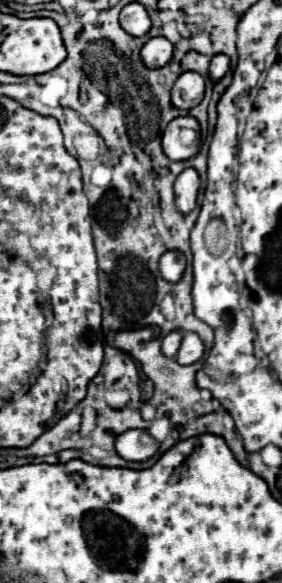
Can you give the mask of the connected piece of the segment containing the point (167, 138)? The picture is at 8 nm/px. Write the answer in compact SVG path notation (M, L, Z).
M184 115L184 117L176 117L174 121L168 123L164 135L162 135L162 147L164 147L164 153L170 161L186 161L190 157L194 157L200 149L198 143L192 143L192 145L184 145L180 141L180 131L184 127L190 127L190 129L198 129L198 121L190 115Z

